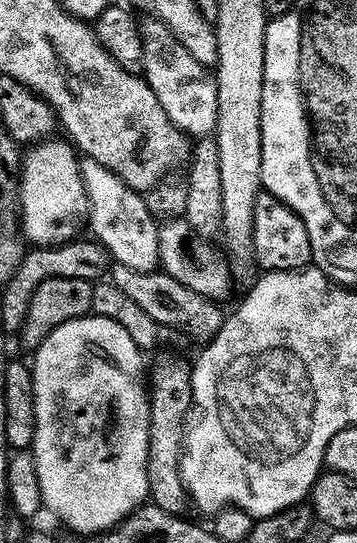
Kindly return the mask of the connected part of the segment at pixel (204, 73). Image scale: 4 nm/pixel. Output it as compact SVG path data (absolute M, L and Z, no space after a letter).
M143 19L140 24L144 42L143 79L156 94L169 120L182 132L194 138L211 135L218 121L218 99L213 73L193 58L161 20L149 19Z

